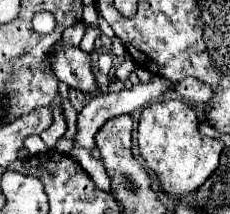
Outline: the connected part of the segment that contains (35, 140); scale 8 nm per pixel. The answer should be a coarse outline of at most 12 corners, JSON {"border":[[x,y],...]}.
{"border":[[27,137],[23,141],[31,155],[47,151],[41,137]]}

